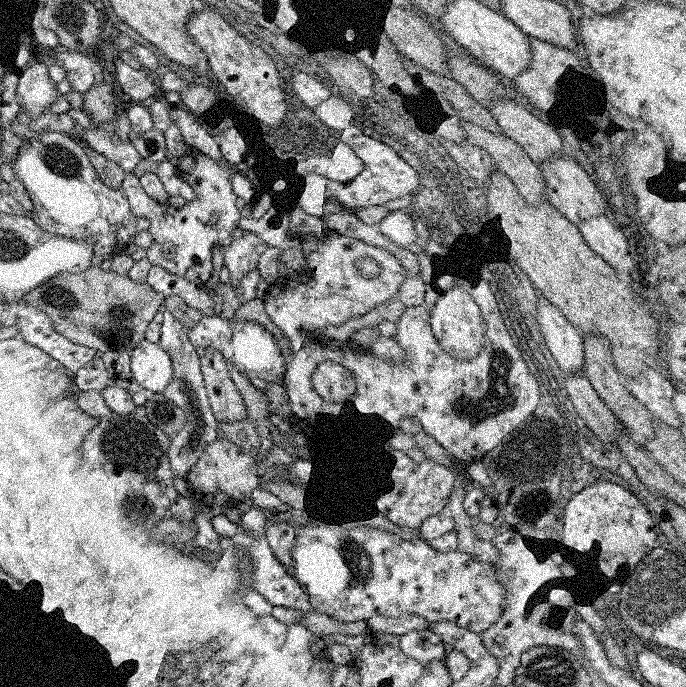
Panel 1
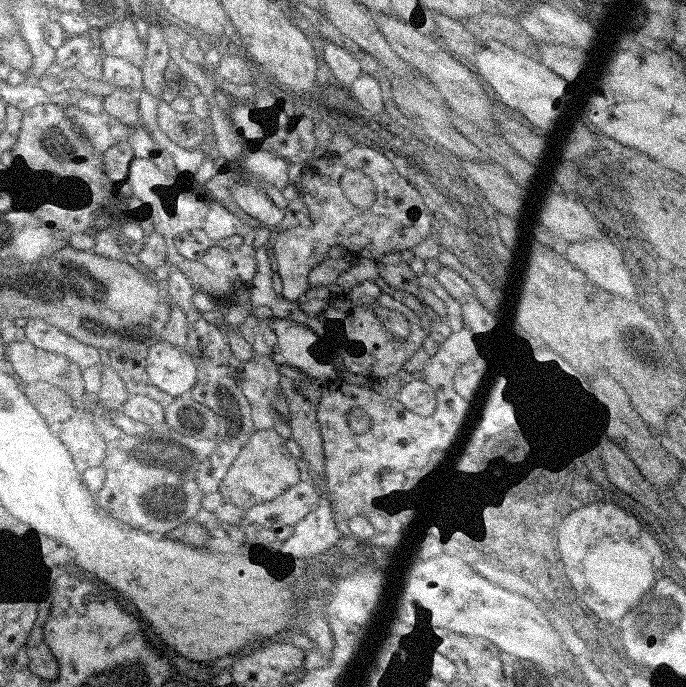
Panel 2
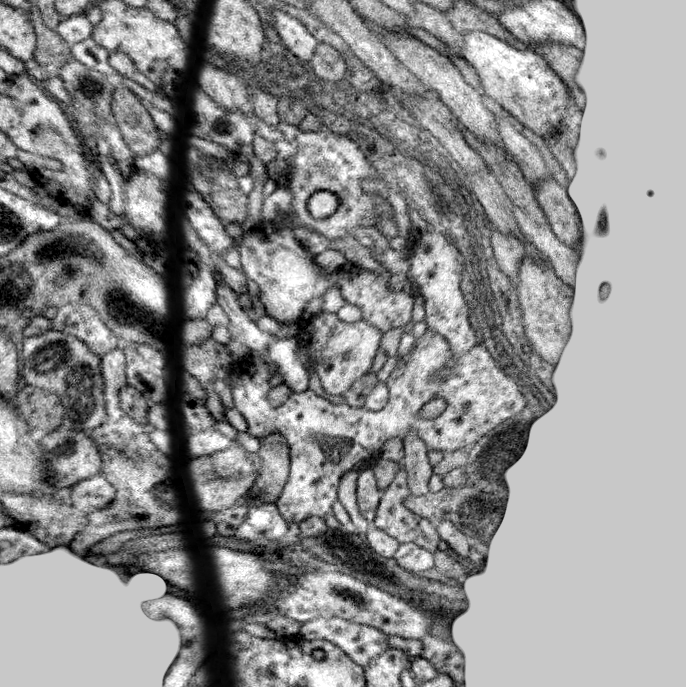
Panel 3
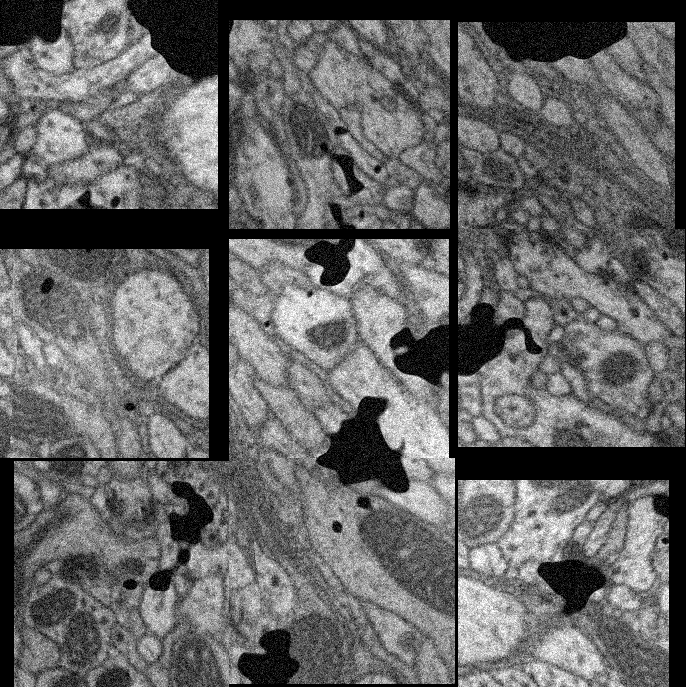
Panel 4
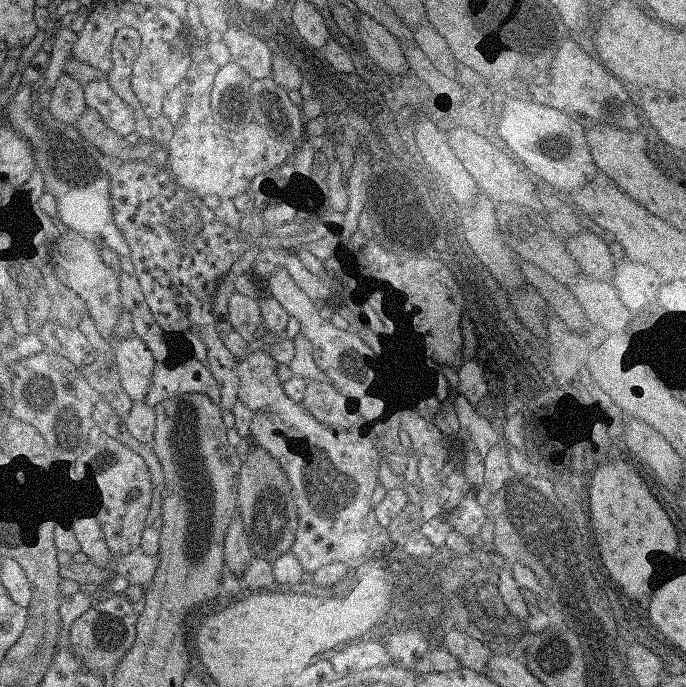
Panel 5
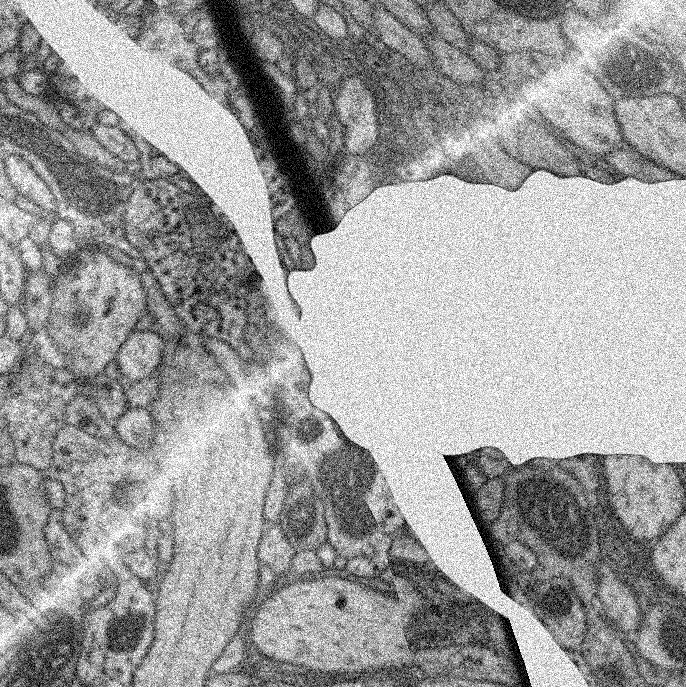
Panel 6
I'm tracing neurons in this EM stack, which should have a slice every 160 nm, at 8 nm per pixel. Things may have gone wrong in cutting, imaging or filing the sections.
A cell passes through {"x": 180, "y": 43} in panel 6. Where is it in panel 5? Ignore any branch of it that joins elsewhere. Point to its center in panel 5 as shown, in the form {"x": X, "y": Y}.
{"x": 163, "y": 60}

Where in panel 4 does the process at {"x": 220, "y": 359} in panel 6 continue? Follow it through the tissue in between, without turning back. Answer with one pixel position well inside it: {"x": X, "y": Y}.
{"x": 199, "y": 562}

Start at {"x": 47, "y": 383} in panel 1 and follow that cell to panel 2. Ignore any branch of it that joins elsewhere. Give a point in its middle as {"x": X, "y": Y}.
{"x": 55, "y": 406}

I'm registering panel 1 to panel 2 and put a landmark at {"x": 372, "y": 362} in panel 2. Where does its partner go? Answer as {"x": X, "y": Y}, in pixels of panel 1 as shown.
{"x": 339, "y": 312}

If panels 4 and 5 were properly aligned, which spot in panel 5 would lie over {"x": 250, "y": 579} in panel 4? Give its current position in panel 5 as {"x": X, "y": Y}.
{"x": 467, "y": 352}

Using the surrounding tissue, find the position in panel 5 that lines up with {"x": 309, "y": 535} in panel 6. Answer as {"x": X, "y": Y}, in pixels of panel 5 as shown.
{"x": 273, "y": 556}

